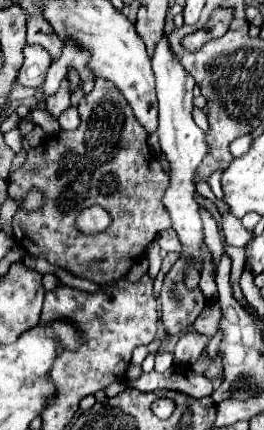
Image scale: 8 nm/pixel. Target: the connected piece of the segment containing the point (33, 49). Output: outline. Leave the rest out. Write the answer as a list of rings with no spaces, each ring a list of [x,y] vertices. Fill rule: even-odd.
[[[26,44],[24,46],[24,64],[16,76],[16,82],[22,86],[38,88],[44,82],[44,74],[50,66],[50,56],[44,48],[38,44]]]

